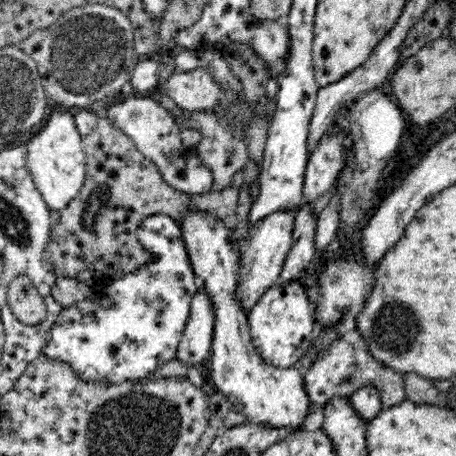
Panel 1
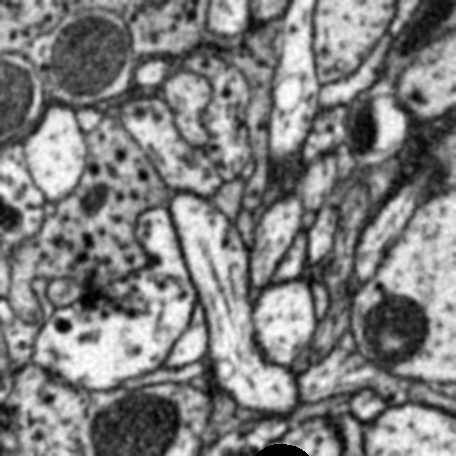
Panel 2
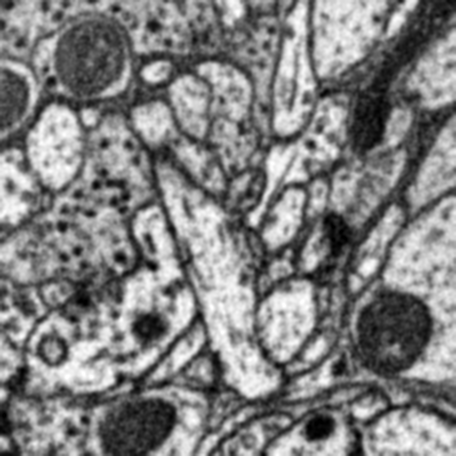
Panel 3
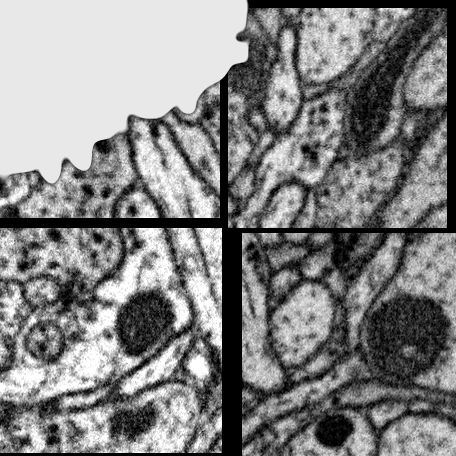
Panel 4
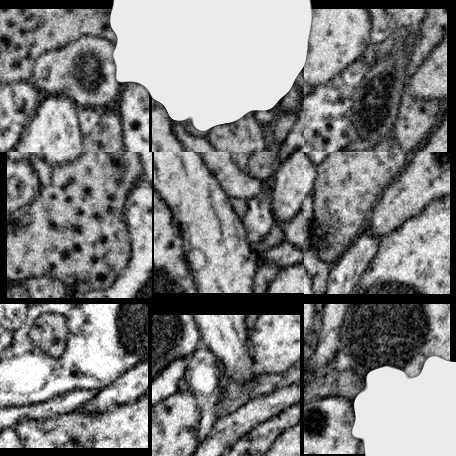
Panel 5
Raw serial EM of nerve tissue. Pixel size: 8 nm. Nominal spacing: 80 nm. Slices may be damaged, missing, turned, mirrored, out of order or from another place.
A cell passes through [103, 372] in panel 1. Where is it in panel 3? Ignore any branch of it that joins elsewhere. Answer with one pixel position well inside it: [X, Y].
[116, 336]

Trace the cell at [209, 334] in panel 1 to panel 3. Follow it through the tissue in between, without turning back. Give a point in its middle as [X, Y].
[171, 369]

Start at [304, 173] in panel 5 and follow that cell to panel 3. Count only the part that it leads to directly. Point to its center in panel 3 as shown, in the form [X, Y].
[286, 217]

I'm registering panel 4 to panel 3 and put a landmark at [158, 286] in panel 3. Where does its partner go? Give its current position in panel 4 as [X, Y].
[151, 282]

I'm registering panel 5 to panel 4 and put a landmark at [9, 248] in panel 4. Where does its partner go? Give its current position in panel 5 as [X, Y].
[22, 246]

